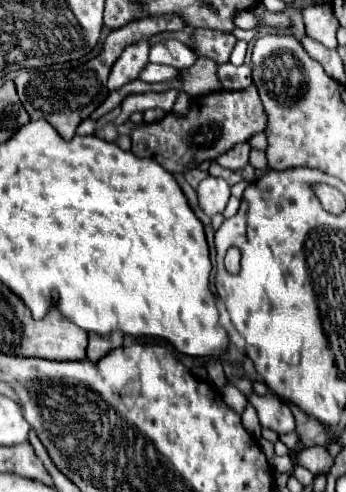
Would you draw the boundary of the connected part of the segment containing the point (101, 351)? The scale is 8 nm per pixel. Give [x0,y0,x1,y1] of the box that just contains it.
[88,334,124,362]

